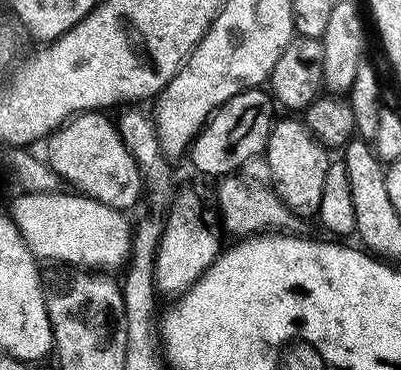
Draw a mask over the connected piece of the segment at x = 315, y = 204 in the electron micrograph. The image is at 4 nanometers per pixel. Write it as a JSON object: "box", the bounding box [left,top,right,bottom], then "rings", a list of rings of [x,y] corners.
{"box":[264,117,332,221],"rings":[[[298,117],[290,118],[294,119],[282,119],[279,123],[277,120],[271,126],[264,160],[270,166],[270,179],[274,182],[270,182],[272,190],[294,215],[306,221],[309,215],[310,218],[317,216],[320,209],[320,200],[324,198],[324,181],[328,177],[332,155],[305,122],[301,123]]]}

